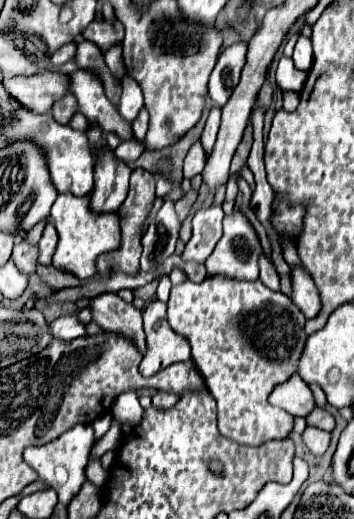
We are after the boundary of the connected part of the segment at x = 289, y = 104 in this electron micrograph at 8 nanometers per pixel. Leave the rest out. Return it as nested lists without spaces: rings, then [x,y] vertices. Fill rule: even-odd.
[[[283,90],[281,100],[283,100],[283,110],[287,110],[287,112],[293,112],[297,108],[297,104],[299,104],[299,96],[293,90]]]

